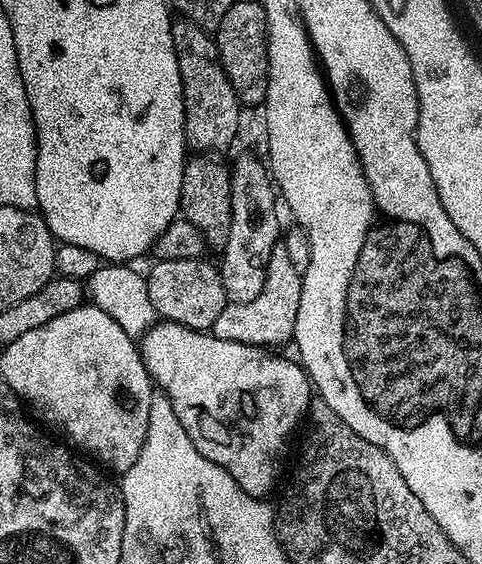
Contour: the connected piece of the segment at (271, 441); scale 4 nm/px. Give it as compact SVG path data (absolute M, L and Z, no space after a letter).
M165 321L155 322L154 326L141 336L140 350L153 386L172 401L172 407L176 409L176 417L180 417L180 425L184 425L184 433L188 433L188 437L192 437L192 445L196 445L196 449L200 449L200 453L204 453L204 457L208 457L208 461L223 467L238 482L239 491L253 495L256 499L265 500L266 494L278 483L278 472L282 469L282 454L286 451L286 442L289 441L290 434L297 429L298 422L301 419L303 422L312 402L312 384L301 362L295 361L293 358L291 358L292 360L285 359L284 356L278 355L282 353L275 353L265 347L253 347L236 341L220 341L220 337L216 337L210 331L197 331L179 323Z

